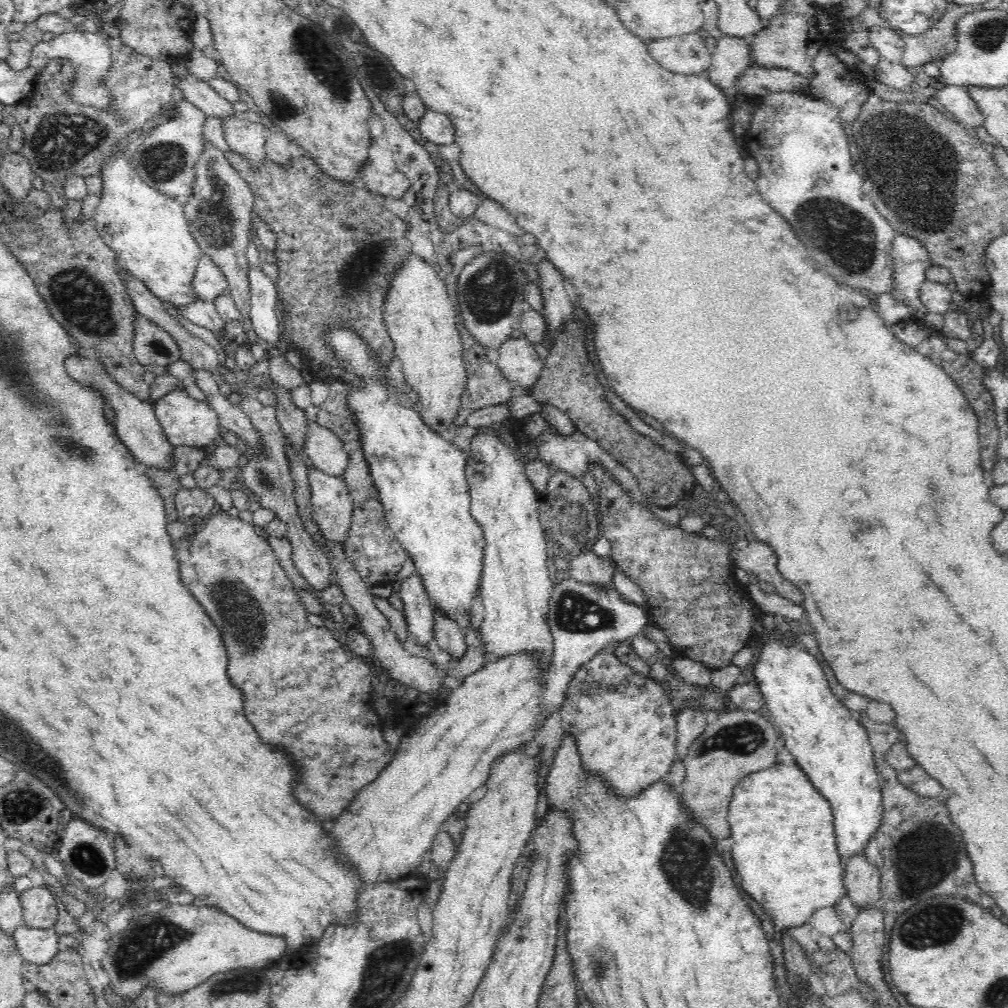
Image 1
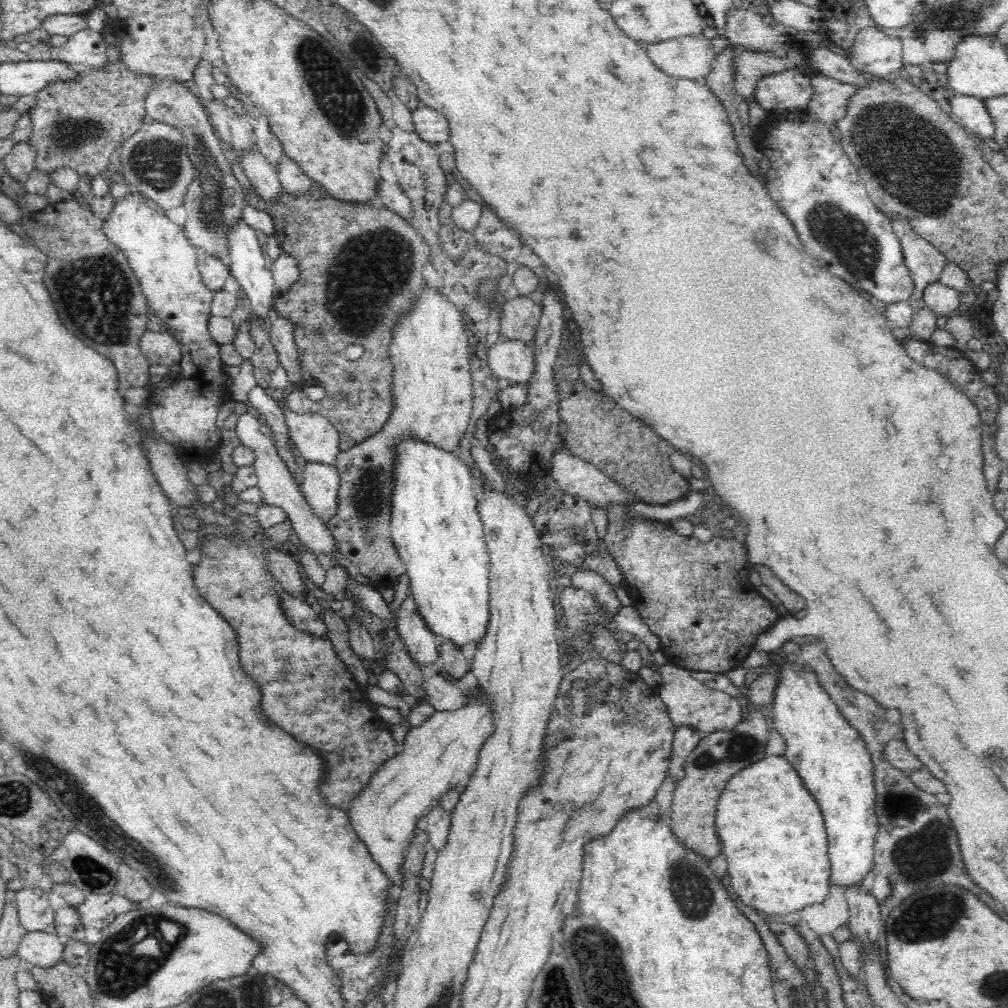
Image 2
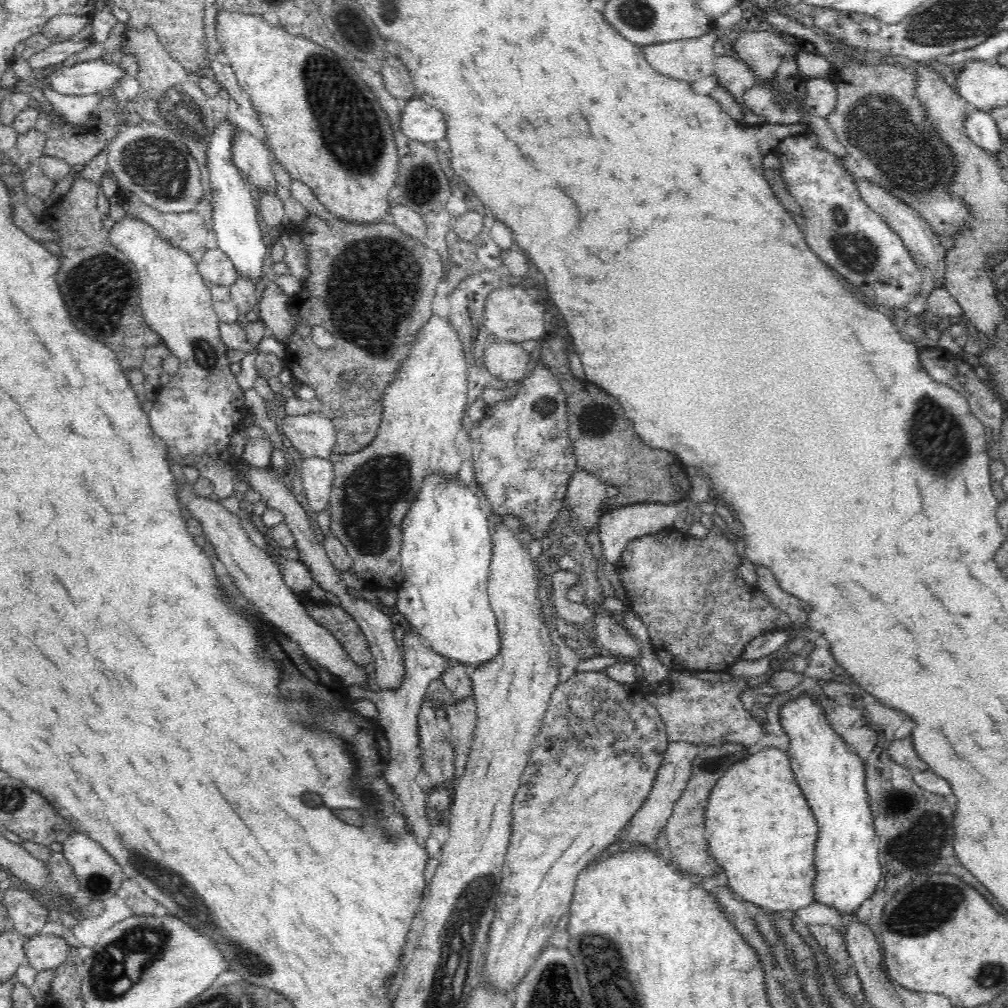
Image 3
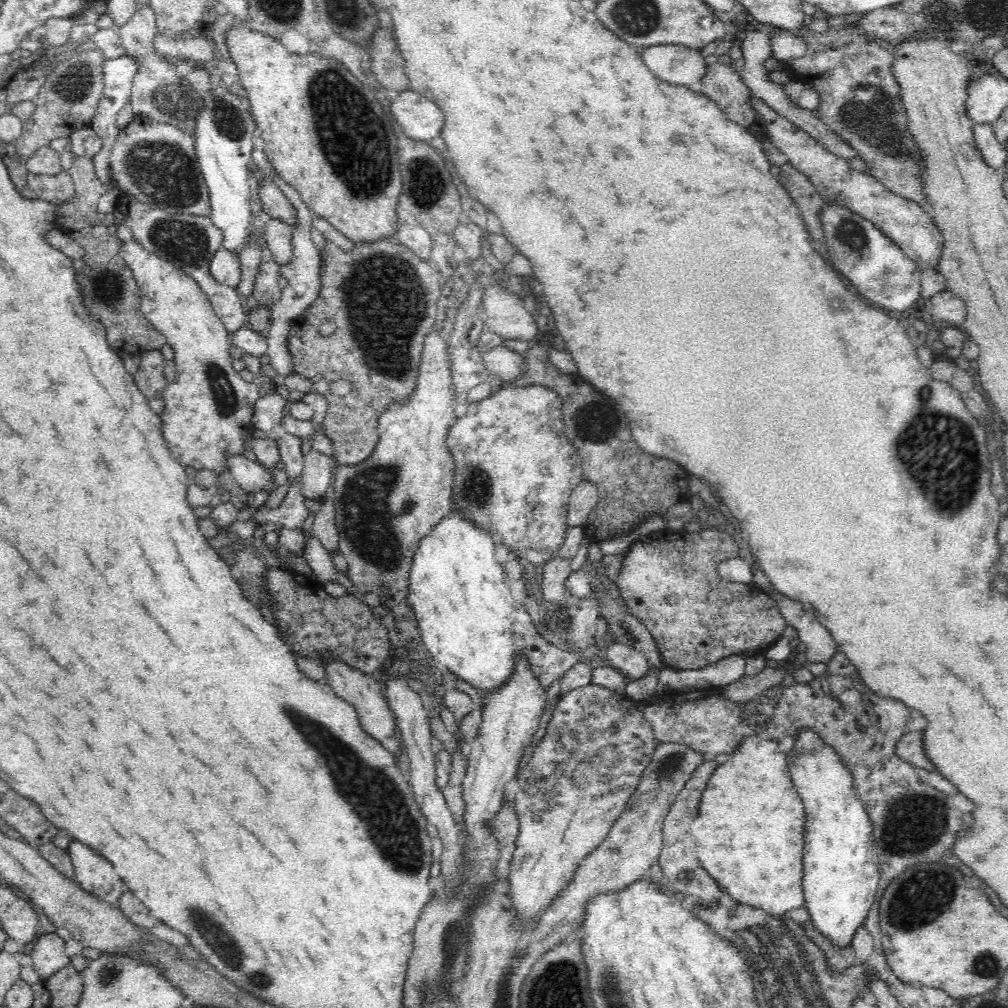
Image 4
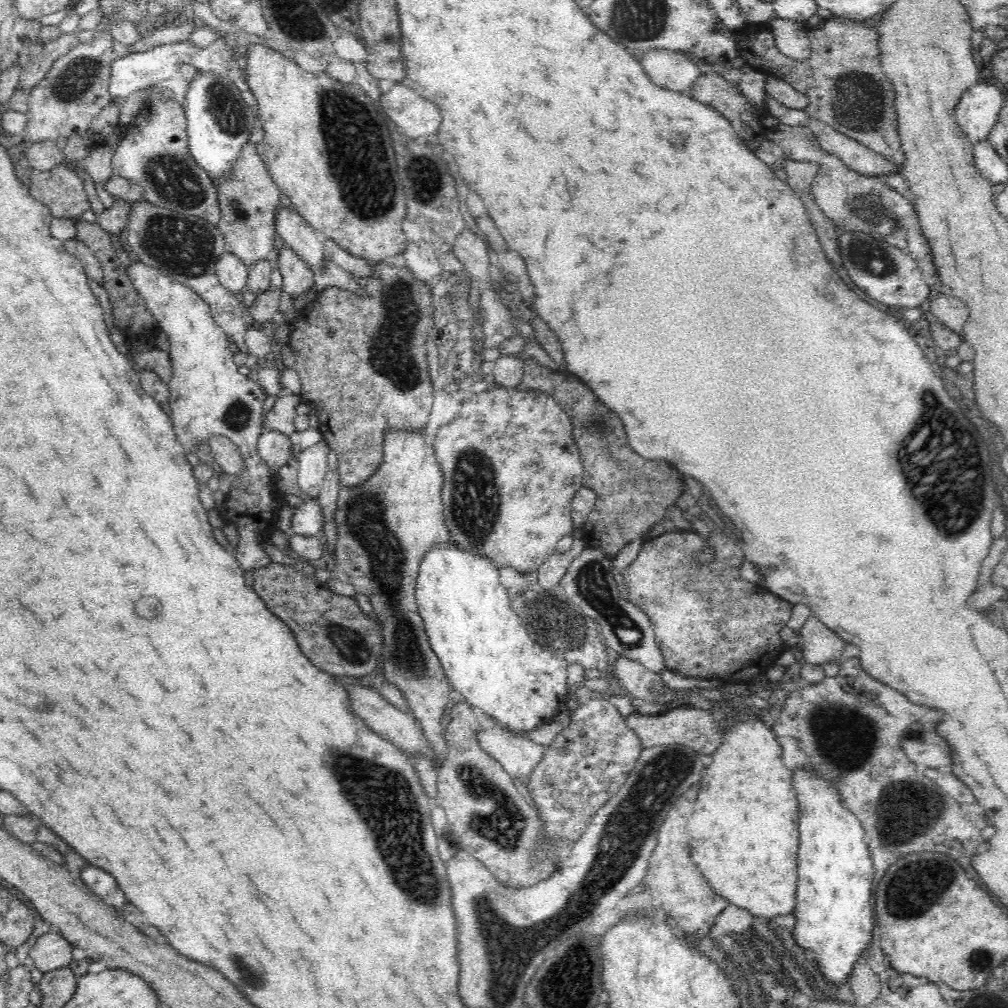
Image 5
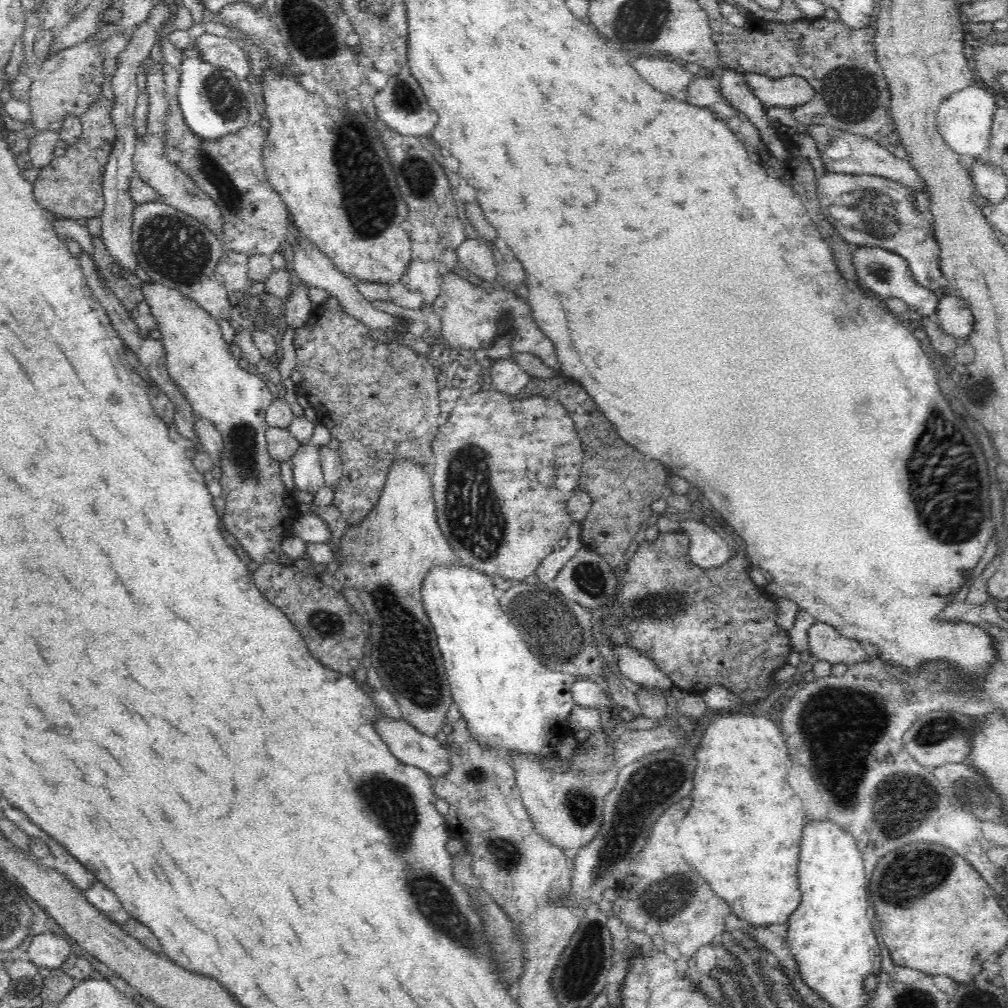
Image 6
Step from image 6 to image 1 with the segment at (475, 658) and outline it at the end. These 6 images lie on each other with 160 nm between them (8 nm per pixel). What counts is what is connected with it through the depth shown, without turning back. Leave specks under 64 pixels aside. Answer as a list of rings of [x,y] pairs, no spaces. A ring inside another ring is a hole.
[[[334,328],[334,330],[328,330],[326,335],[328,335],[328,341],[330,341],[330,343],[334,345],[334,349],[336,349],[336,357],[338,357],[338,361],[340,361],[340,368],[346,370],[346,373],[343,374],[342,377],[354,385],[354,392],[348,396],[348,405],[350,405],[352,411],[356,413],[356,421],[358,421],[358,427],[360,427],[360,431],[362,431],[360,444],[364,447],[366,459],[368,459],[368,463],[370,463],[370,473],[372,473],[376,488],[379,490],[381,503],[383,504],[386,514],[385,521],[388,522],[388,527],[390,527],[390,531],[392,531],[392,535],[394,535],[396,541],[400,543],[400,547],[402,547],[403,550],[407,552],[407,556],[410,556],[414,561],[414,565],[416,566],[415,573],[422,579],[422,586],[426,591],[427,597],[430,599],[433,610],[443,612],[443,616],[454,622],[457,622],[460,618],[466,618],[469,621],[472,614],[472,606],[474,606],[474,602],[476,602],[476,598],[480,596],[481,592],[480,584],[485,574],[484,550],[486,550],[487,541],[482,526],[471,514],[471,494],[465,473],[467,464],[466,453],[462,450],[458,450],[453,443],[446,441],[442,436],[427,428],[413,407],[402,406],[398,403],[396,392],[391,390],[388,384],[384,384],[380,379],[380,376],[386,376],[383,368],[373,360],[373,354],[369,352],[369,348],[359,340],[359,336],[355,336],[355,334],[351,332],[350,328]]]

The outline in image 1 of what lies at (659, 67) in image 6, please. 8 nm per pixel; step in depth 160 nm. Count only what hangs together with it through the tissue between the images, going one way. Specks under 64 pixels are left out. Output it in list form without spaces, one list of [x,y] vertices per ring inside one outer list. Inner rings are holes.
[[[697,33],[647,41],[649,54],[658,65],[684,76],[707,72],[713,62],[712,50]]]

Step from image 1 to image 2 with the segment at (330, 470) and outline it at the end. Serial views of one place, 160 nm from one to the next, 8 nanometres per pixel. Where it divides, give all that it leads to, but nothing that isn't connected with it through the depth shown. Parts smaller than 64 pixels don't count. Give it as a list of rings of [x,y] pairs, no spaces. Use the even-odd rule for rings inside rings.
[[[287,398],[279,400],[285,416],[290,444],[304,462],[334,465],[339,449],[340,433],[336,425],[320,412],[296,414],[289,409]]]

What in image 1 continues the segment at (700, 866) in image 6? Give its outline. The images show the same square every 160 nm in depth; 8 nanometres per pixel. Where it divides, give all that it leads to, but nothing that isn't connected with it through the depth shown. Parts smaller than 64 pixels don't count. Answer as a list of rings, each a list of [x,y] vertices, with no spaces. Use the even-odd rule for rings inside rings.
[[[775,762],[772,766],[764,767],[762,770],[752,771],[746,778],[742,778],[738,782],[738,785],[734,787],[733,793],[731,794],[730,806],[728,806],[726,820],[728,820],[728,826],[732,830],[732,840],[734,840],[734,846],[732,846],[732,862],[734,862],[734,870],[736,870],[738,878],[740,878],[740,888],[742,888],[740,891],[748,894],[755,904],[759,904],[759,908],[763,912],[774,919],[778,932],[790,927],[803,925],[815,910],[827,906],[834,906],[841,896],[846,895],[845,888],[843,888],[844,863],[842,863],[838,852],[836,852],[837,848],[834,842],[831,808],[826,798],[811,784],[806,774],[802,772],[802,769],[795,762]]]

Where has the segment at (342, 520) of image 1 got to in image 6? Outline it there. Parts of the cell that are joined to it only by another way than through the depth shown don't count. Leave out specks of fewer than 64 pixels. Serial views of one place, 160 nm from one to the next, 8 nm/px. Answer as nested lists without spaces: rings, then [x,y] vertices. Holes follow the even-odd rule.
[[[311,443],[300,445],[294,453],[292,461],[293,480],[296,488],[302,492],[314,494],[325,485],[318,445]]]

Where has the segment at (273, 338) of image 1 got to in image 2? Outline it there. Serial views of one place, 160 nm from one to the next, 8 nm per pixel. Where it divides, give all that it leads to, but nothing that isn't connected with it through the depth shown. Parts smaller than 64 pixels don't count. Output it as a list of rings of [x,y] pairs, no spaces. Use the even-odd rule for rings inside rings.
[[[240,217],[239,221],[229,226],[229,231],[226,233],[226,242],[231,274],[234,275],[239,288],[246,291],[252,307],[254,307],[254,313],[264,318],[267,316],[270,307],[274,305],[276,292],[272,273],[266,268],[266,255],[264,255],[265,252],[262,250],[262,244],[259,240],[261,236]]]

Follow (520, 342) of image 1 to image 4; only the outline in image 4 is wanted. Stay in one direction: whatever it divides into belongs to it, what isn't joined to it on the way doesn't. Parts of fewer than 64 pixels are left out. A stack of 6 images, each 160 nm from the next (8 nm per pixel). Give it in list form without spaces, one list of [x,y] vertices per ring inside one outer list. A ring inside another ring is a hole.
[[[504,344],[482,353],[482,356],[490,374],[500,377],[502,381],[513,382],[524,367],[524,355],[510,350]]]

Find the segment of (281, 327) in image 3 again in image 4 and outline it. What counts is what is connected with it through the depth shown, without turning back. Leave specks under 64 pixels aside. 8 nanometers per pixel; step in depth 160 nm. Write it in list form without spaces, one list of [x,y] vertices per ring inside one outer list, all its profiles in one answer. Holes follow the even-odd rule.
[[[274,259],[259,266],[252,296],[260,306],[272,308],[280,300],[280,296],[282,296],[282,288],[278,284],[280,267]]]

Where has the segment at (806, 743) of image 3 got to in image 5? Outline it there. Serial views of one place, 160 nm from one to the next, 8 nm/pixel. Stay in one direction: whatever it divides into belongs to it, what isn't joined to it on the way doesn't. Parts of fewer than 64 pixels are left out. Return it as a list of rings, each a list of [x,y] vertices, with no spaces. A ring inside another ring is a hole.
[[[803,770],[794,774],[794,786],[800,792],[800,852],[798,852],[798,898],[794,908],[796,924],[792,936],[795,945],[806,954],[811,954],[811,960],[821,974],[822,979],[832,987],[842,987],[850,981],[850,974],[860,958],[872,948],[873,931],[876,929],[875,910],[872,910],[872,878],[874,864],[870,851],[863,842],[862,825],[849,810],[839,802],[839,796],[831,784],[822,781],[817,775],[807,774]]]

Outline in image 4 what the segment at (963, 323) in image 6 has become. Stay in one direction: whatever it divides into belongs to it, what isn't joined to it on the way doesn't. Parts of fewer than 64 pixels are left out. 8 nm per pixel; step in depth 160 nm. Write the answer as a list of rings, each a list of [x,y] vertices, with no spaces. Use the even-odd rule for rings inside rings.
[[[942,291],[924,302],[924,317],[929,320],[946,320],[952,327],[960,326],[967,316],[967,306],[950,291]]]

